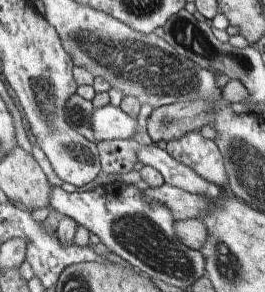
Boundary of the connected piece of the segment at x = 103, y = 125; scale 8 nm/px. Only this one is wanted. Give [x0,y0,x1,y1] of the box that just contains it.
[91,104,138,141]

